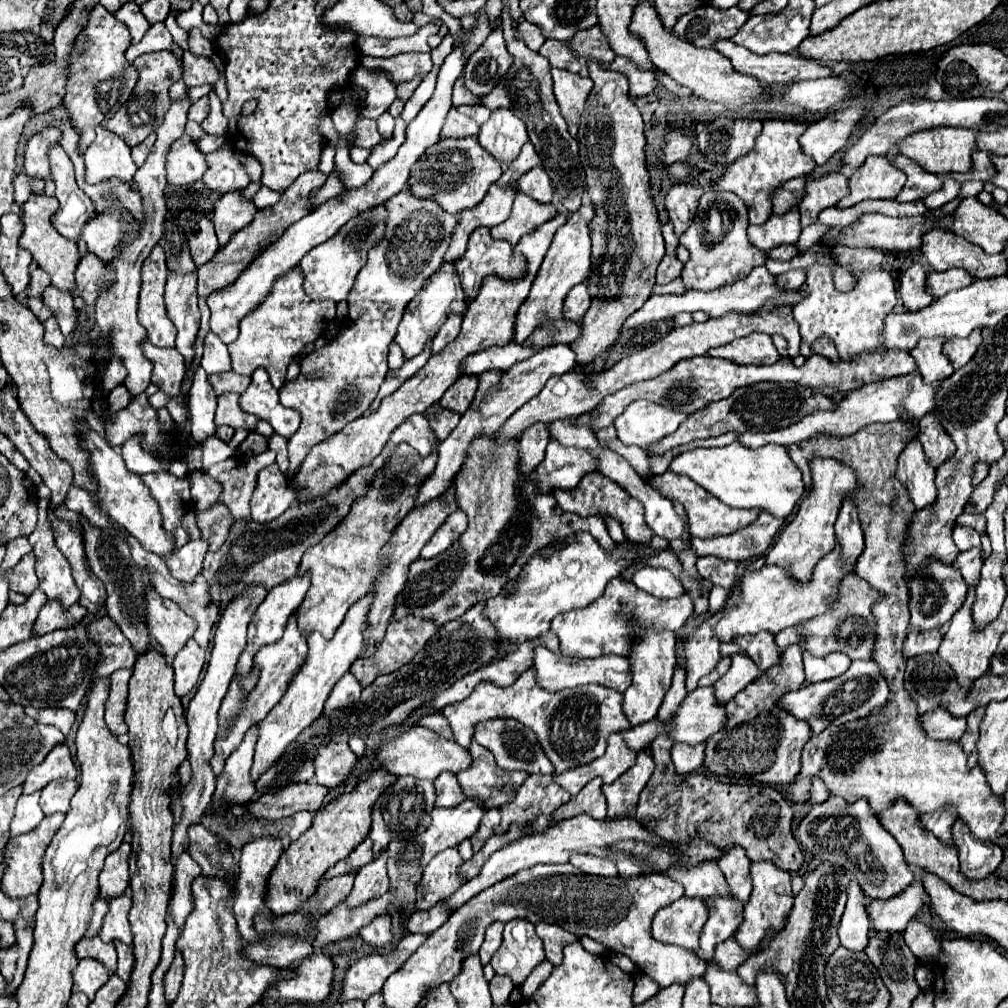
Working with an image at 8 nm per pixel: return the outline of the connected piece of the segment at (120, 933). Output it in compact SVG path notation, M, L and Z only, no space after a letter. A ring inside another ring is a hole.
M122 895L122 897L110 899L108 905L110 905L110 909L108 909L108 917L104 917L104 925L100 929L100 939L106 943L112 943L118 939L126 945L132 945L132 931L130 931L130 923L128 923L132 899Z

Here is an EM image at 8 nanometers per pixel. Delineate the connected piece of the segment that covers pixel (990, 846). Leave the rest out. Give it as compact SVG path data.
M956 821L952 825L952 837L958 847L960 857L960 873L970 881L986 879L996 871L1002 861L1002 847L992 841L982 841L970 833L964 821Z

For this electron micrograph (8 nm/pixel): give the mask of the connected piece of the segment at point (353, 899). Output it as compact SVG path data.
M384 851L378 859L360 867L356 881L354 881L354 889L346 897L346 905L350 909L356 909L358 905L364 905L364 903L376 899L390 889L390 881L388 881L388 873L386 873L386 859L388 859L388 855Z

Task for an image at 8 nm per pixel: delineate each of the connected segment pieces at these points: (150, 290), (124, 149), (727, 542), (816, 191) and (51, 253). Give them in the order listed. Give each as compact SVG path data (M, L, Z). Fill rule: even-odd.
M156 245L150 257L142 265L142 289L138 299L138 321L148 331L148 339L156 347L174 347L176 327L168 321L164 309L164 285L166 285L166 255Z
M96 127L96 139L84 153L86 159L86 181L100 183L106 179L120 179L136 191L134 173L136 163L130 157L130 147L126 141L102 127Z
M762 511L760 517L754 521L754 525L748 525L736 533L710 537L710 539L694 537L692 549L700 557L716 555L720 559L730 559L730 561L754 559L766 553L766 549L772 545L782 525L784 525L784 519L772 517L768 511Z
M830 173L820 179L808 181L808 193L800 203L800 223L802 227L812 225L818 219L818 213L826 207L834 207L842 197L850 193L848 181L840 173Z
M44 193L40 197L30 197L24 203L22 209L22 219L24 219L24 233L20 237L20 247L28 249L34 257L34 261L50 275L52 285L58 287L60 291L68 291L74 293L76 289L76 279L74 279L74 271L80 263L80 253L78 253L78 245L76 241L70 241L66 237L62 237L54 227L50 217L58 211L58 201L56 197L46 197Z

